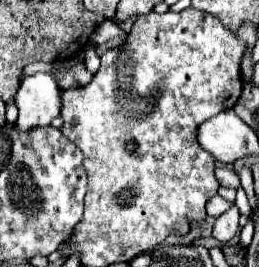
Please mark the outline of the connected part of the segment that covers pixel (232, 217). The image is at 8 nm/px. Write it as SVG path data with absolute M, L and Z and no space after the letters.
M234 206L234 208L230 208L230 212L224 212L222 216L216 218L212 236L214 236L218 242L228 242L228 240L234 238L234 234L238 232L238 220L240 220L240 212L238 212L238 208Z

